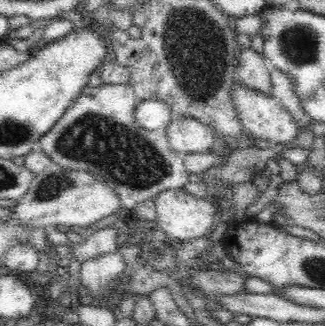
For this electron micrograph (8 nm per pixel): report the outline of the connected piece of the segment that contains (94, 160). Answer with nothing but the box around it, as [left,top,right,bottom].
[36,83,189,209]

